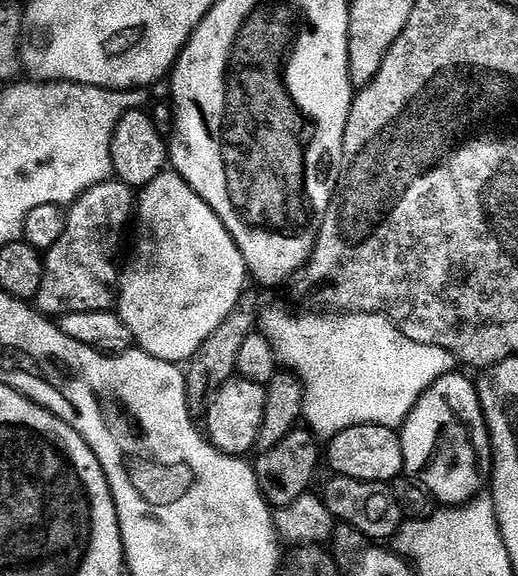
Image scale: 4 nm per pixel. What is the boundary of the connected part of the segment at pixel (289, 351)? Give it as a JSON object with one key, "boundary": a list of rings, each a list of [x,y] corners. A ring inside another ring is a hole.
{"boundary":[[[265,308],[260,314],[258,329],[266,339],[270,339],[270,345],[274,347],[279,364],[303,380],[306,386],[303,420],[306,422],[307,428],[321,438],[331,439],[337,433],[359,425],[385,425],[391,429],[403,426],[404,421],[410,415],[410,411],[416,406],[418,399],[422,399],[422,395],[428,388],[434,383],[438,383],[438,379],[442,379],[447,373],[453,372],[457,368],[457,359],[454,355],[450,355],[450,351],[446,351],[442,347],[430,347],[426,343],[414,343],[414,339],[406,339],[406,335],[402,335],[402,331],[396,324],[380,313],[337,313],[335,315],[316,316],[320,317],[312,317],[309,321],[291,321],[286,314],[279,313],[276,309]]]}

